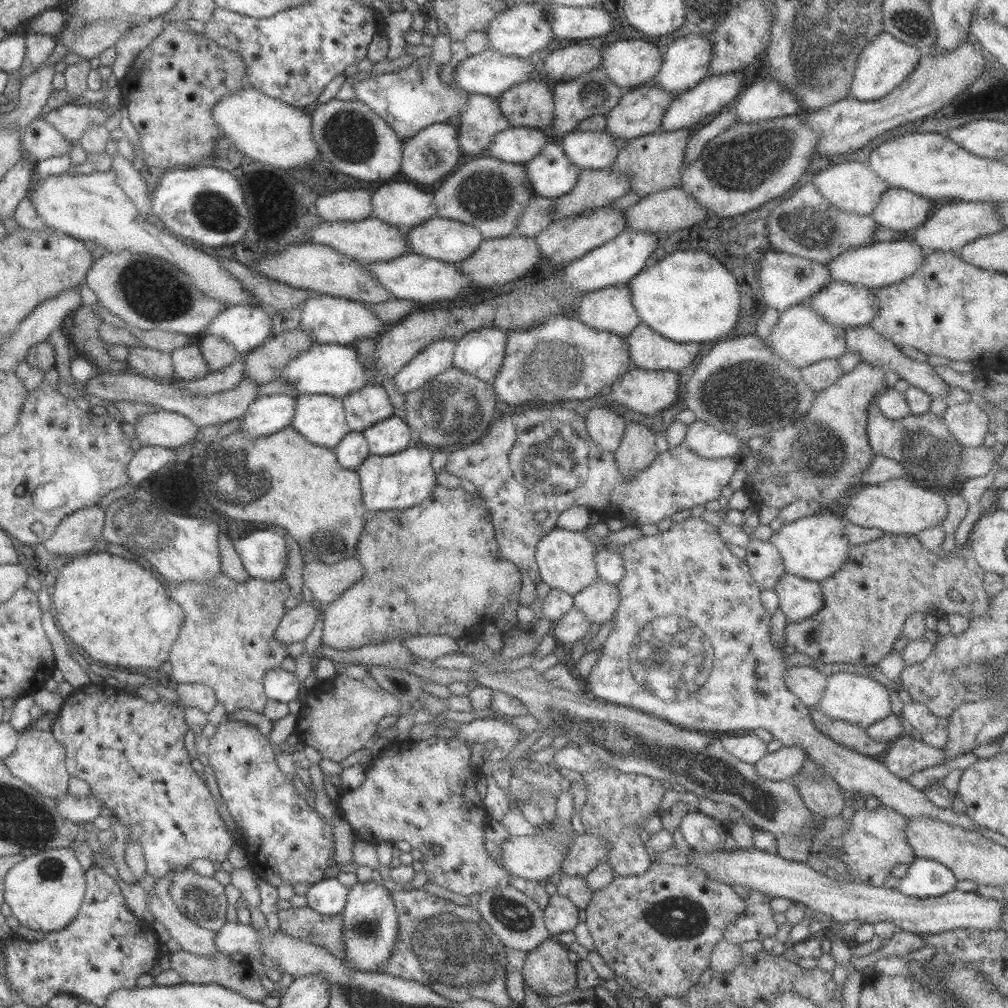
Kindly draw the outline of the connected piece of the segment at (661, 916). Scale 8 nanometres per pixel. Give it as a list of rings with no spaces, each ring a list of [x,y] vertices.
[[[657,861],[641,876],[615,875],[607,887],[592,892],[584,911],[595,951],[617,978],[643,990],[646,1002],[656,1006],[662,997],[682,997],[697,983],[699,975],[709,967],[711,951],[722,939],[725,927],[746,912],[746,902],[729,885],[709,879],[700,868]]]

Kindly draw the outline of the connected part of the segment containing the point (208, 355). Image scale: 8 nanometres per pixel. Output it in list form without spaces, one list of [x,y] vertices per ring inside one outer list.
[[[211,333],[202,334],[197,345],[207,364],[208,373],[225,368],[237,355],[236,350],[225,339]]]

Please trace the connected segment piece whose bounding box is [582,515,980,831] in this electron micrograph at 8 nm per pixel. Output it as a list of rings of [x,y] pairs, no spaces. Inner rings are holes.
[[[689,515],[683,521],[673,523],[669,529],[655,536],[641,536],[621,546],[610,542],[602,546],[620,554],[625,574],[615,586],[619,594],[619,607],[615,610],[615,620],[611,625],[609,636],[602,644],[601,656],[591,668],[591,672],[582,679],[584,690],[592,698],[652,714],[689,731],[705,734],[712,734],[715,731],[725,734],[732,734],[738,730],[767,731],[772,739],[781,743],[781,747],[795,746],[806,752],[832,776],[832,780],[842,791],[849,790],[864,798],[874,796],[882,806],[891,808],[907,818],[938,820],[971,831],[973,828],[980,827],[966,813],[955,813],[950,807],[941,808],[931,804],[924,791],[915,790],[905,779],[889,772],[883,763],[833,742],[813,727],[808,707],[789,692],[783,681],[783,675],[788,667],[783,663],[784,652],[781,652],[779,647],[773,646],[769,638],[770,615],[759,600],[761,591],[750,576],[744,559],[731,555],[715,526],[707,524],[701,518],[693,518]],[[667,614],[677,614],[681,618],[687,618],[707,636],[709,644],[713,646],[713,666],[711,666],[709,678],[703,684],[703,688],[709,692],[695,692],[688,699],[671,703],[657,698],[644,686],[637,684],[630,674],[629,662],[627,662],[629,650],[632,649],[641,626],[651,622],[657,616],[667,616]]]

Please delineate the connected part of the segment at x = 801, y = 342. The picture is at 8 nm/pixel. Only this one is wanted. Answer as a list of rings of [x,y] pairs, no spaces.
[[[805,302],[790,306],[781,312],[775,328],[765,340],[775,354],[791,366],[801,368],[823,359],[837,359],[841,356],[848,349],[844,329],[823,320],[823,317]]]

